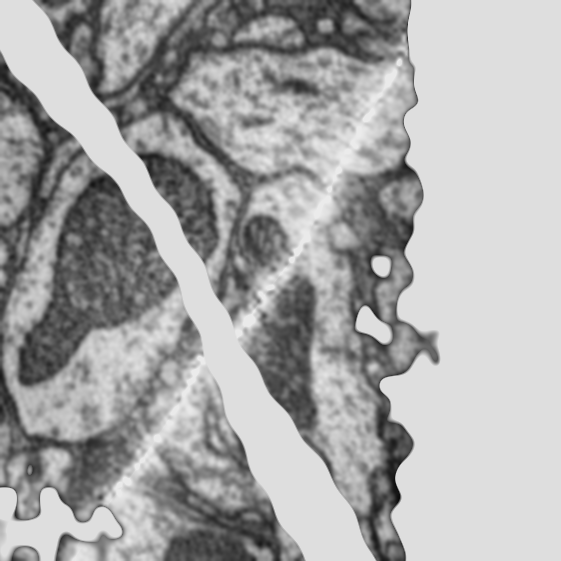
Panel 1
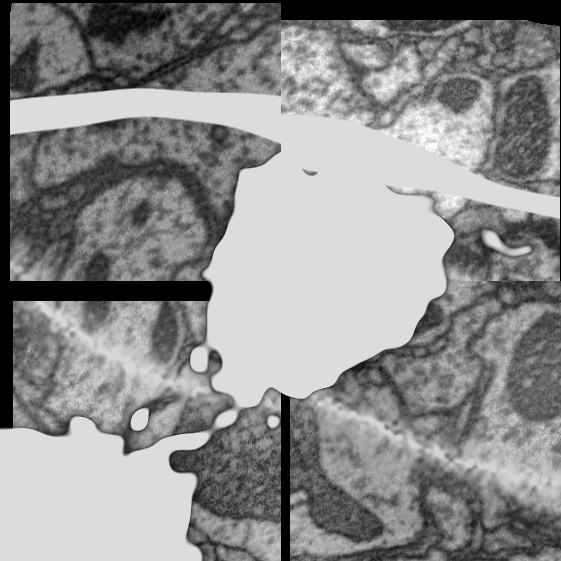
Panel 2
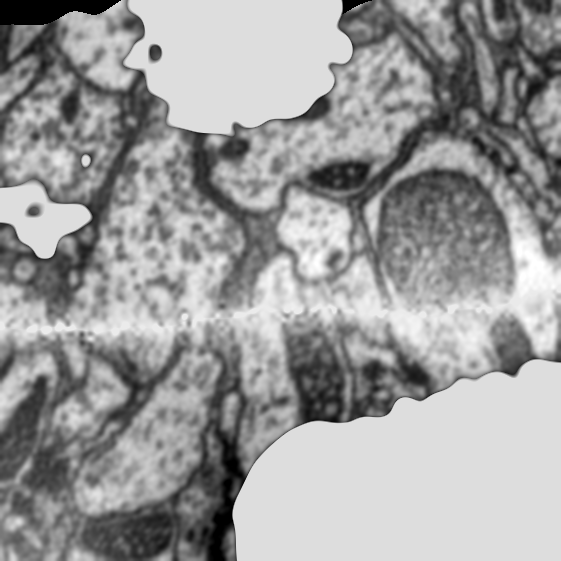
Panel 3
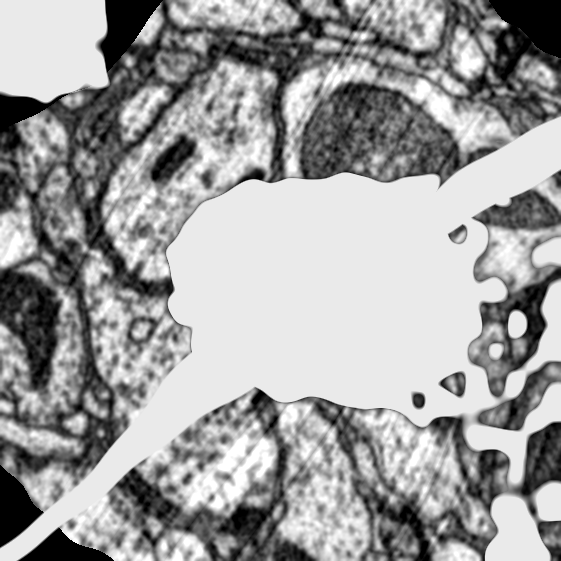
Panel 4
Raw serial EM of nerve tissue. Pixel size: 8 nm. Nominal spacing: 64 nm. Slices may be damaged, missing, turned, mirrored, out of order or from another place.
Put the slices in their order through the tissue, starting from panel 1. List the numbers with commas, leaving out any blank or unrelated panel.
1, 4, 2, 3

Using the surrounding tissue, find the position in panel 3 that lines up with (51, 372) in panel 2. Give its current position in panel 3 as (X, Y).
(365, 44)

